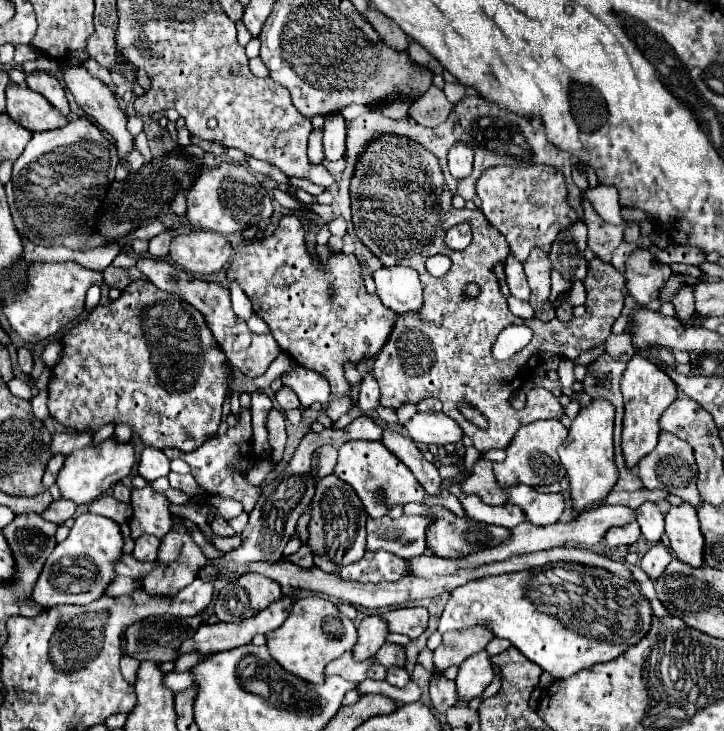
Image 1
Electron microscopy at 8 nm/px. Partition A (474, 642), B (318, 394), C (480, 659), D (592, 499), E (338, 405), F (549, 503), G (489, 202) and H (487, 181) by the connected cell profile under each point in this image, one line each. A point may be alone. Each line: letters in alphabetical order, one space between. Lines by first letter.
A
B
C
D
E
F
G H

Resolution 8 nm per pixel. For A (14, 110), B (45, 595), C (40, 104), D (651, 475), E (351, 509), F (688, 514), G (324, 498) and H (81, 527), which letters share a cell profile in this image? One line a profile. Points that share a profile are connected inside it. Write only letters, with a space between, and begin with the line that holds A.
A C
B H
D
E G
F

